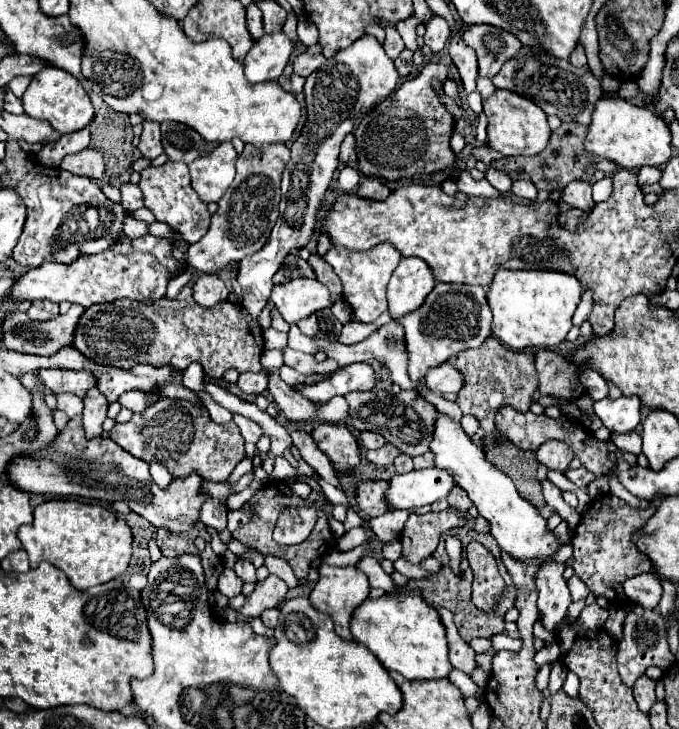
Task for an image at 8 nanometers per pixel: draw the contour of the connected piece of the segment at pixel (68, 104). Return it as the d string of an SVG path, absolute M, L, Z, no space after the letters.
M45 65L37 75L33 75L21 101L23 101L27 115L41 119L41 121L49 121L59 133L73 133L77 129L83 129L95 115L93 103L83 83L71 77L67 71L53 67L53 65Z

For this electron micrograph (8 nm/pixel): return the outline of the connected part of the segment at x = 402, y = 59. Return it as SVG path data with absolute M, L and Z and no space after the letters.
M403 49L401 55L395 59L395 67L397 67L401 77L407 77L411 73L411 67L413 67L413 51Z

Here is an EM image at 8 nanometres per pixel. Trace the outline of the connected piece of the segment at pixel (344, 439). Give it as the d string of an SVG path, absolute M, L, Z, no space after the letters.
M323 423L313 429L313 439L317 441L319 449L333 461L335 469L349 471L359 463L359 445L353 431L345 425L331 425Z

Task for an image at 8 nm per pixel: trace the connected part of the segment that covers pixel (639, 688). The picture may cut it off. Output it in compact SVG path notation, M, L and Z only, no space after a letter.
M643 675L643 677L637 679L637 683L633 687L633 697L635 697L635 701L637 701L637 705L639 705L639 709L643 713L649 713L649 709L657 701L657 697L655 697L655 685L657 685L657 681L647 679Z

